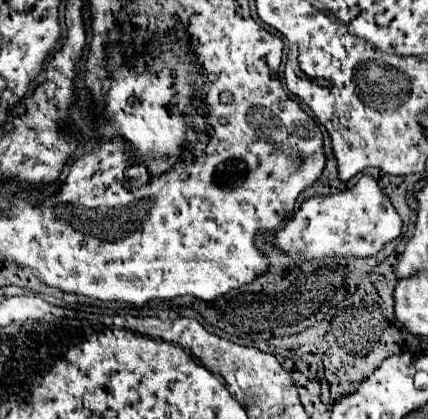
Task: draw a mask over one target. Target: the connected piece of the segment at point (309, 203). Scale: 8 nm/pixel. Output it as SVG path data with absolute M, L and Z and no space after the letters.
M363 175L349 191L305 199L293 219L275 233L271 243L299 265L323 257L373 257L385 243L397 239L397 233L401 233L401 217L377 181Z

